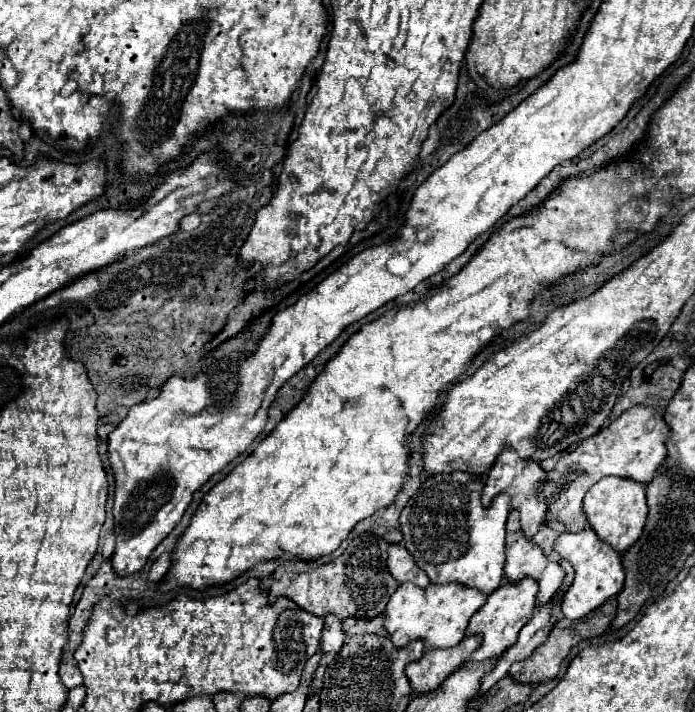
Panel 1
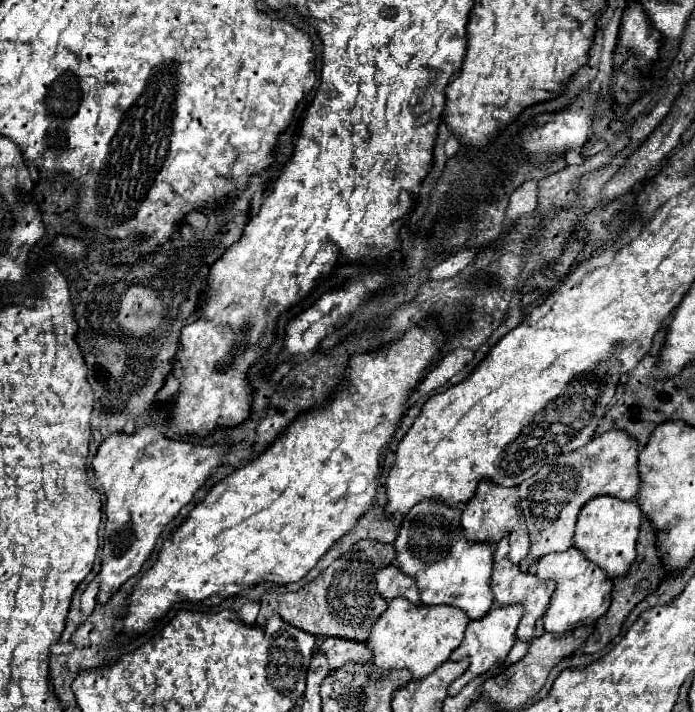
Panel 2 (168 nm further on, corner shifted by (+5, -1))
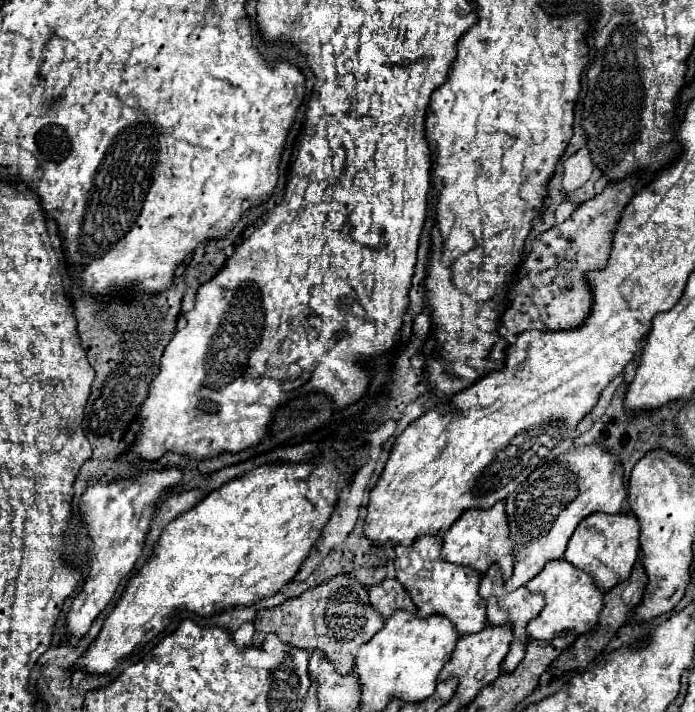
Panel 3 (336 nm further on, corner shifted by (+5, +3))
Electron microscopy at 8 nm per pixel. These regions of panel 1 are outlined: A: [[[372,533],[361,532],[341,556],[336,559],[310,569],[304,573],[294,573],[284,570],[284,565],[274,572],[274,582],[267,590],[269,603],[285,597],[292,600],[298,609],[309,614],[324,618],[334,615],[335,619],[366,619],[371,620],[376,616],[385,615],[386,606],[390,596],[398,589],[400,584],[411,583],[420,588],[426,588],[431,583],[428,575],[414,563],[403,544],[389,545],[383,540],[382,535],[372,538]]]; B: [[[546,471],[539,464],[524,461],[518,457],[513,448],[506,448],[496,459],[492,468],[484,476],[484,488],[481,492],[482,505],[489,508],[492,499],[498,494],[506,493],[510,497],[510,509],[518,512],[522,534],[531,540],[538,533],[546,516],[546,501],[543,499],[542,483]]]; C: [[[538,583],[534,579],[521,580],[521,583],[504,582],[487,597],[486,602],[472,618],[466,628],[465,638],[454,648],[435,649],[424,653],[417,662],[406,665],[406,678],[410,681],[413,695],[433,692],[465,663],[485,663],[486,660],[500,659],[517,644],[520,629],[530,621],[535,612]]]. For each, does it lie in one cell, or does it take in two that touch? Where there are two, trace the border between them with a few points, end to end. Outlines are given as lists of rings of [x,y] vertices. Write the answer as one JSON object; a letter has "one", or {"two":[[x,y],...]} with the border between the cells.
{"A":{"two":[[389,545],[386,550],[386,570],[399,584]]},"B":"one","C":{"two":[[465,637],[477,635],[480,639],[479,645],[468,657],[467,662]]}}

